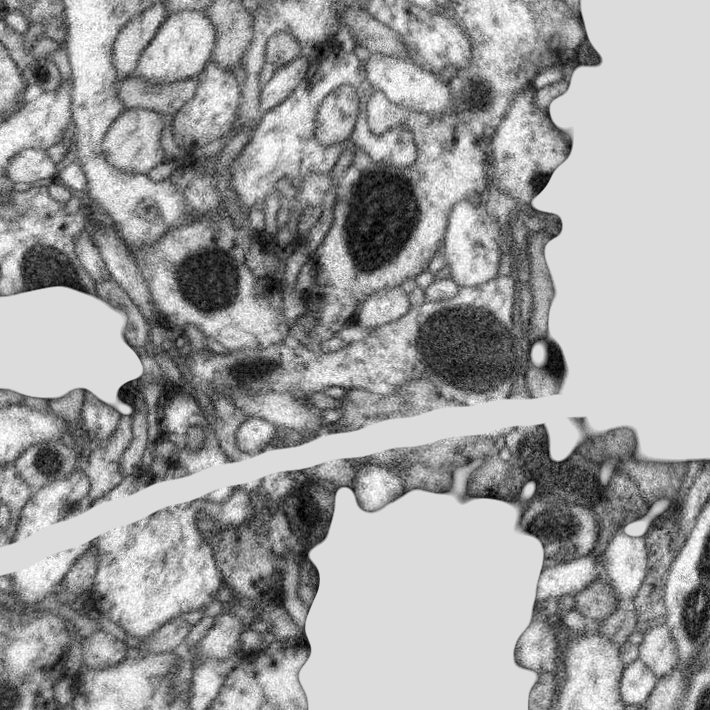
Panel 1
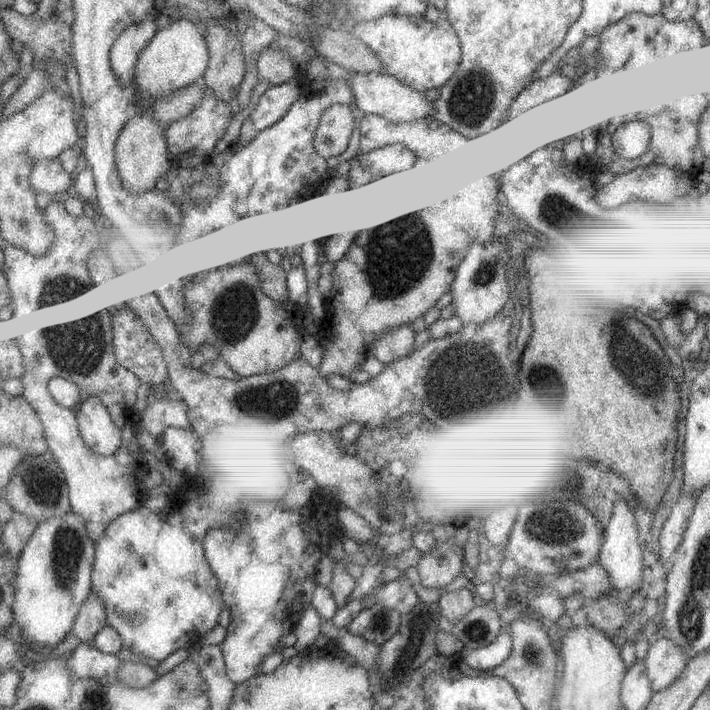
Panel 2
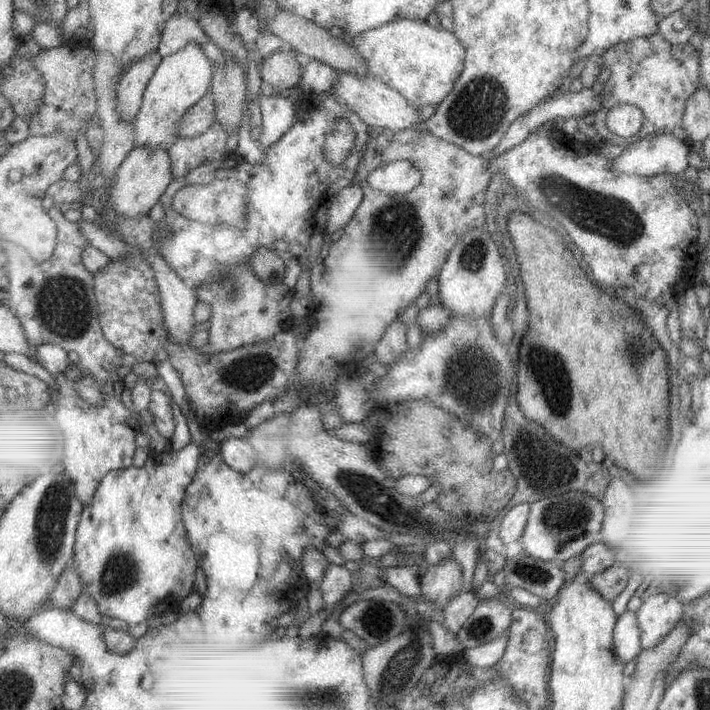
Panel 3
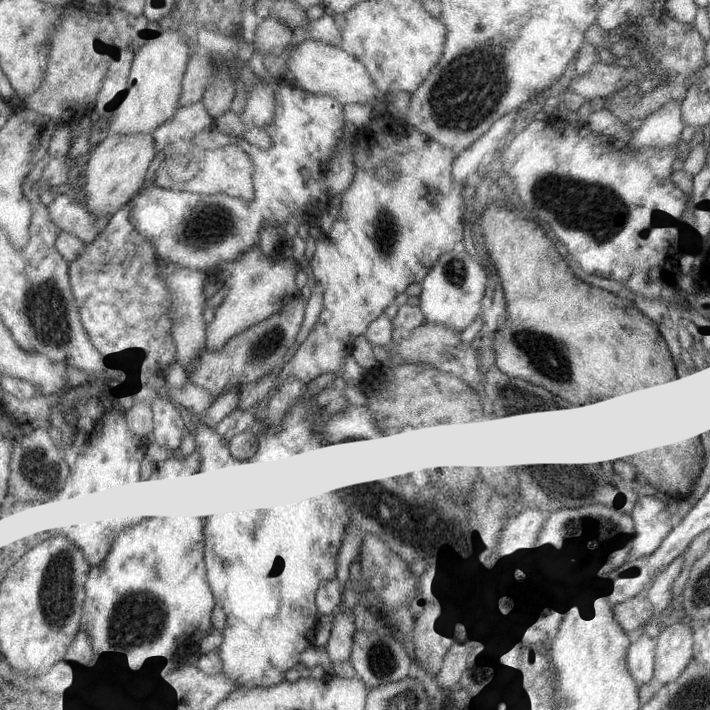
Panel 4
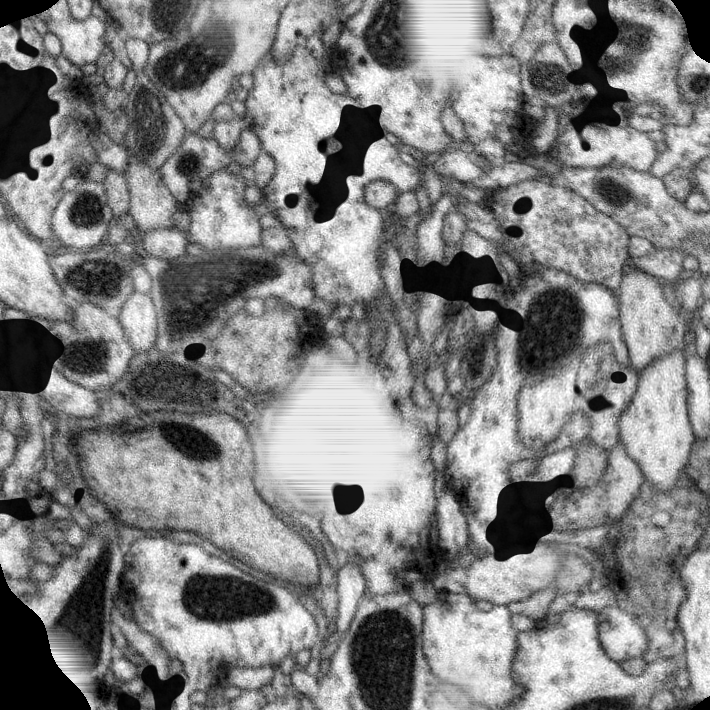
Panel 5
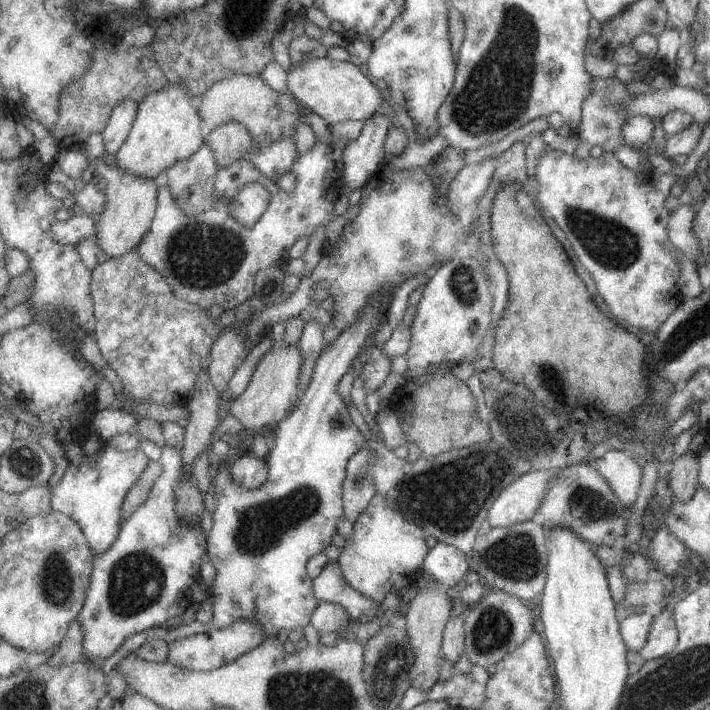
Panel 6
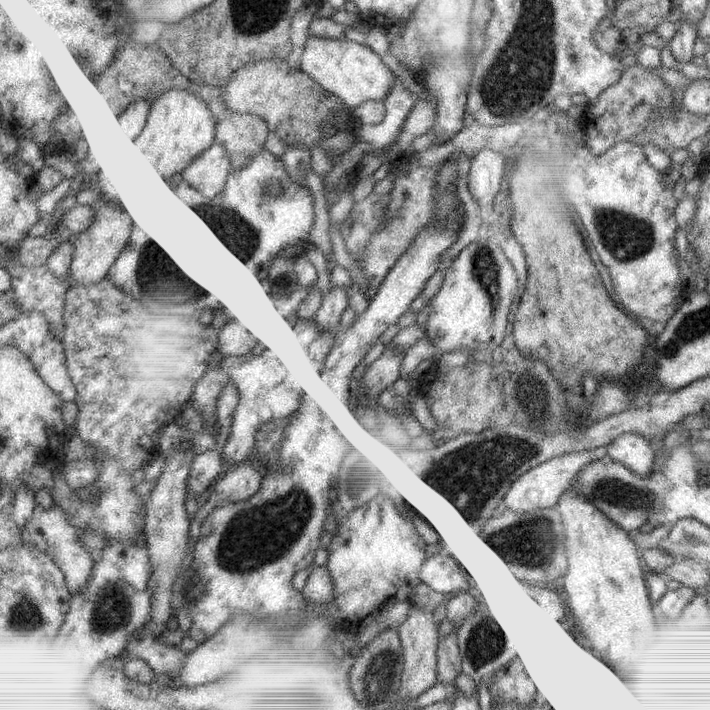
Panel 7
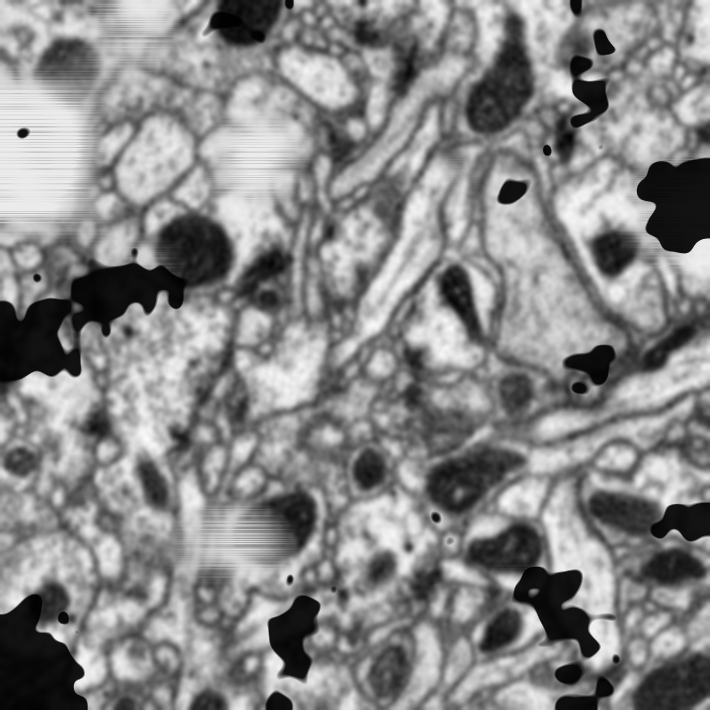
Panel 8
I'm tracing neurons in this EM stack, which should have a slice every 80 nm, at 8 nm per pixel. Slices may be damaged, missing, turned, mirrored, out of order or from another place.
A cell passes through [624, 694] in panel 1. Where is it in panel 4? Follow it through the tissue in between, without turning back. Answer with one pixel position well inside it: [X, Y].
[641, 652]

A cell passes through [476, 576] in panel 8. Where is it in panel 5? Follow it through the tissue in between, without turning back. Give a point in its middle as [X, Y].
[164, 243]

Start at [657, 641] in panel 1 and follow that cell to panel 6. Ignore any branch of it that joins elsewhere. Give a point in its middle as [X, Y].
[662, 639]

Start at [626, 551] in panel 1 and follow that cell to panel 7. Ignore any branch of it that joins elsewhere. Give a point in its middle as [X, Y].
[632, 450]

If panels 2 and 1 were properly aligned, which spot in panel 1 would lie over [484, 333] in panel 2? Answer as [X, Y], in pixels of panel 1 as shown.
[478, 302]

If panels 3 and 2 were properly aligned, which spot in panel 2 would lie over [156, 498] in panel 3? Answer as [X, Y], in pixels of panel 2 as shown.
[176, 536]

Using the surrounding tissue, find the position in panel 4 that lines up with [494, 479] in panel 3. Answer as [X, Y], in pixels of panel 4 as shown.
[491, 476]

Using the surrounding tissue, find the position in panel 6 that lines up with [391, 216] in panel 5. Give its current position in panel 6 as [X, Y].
[262, 445]

